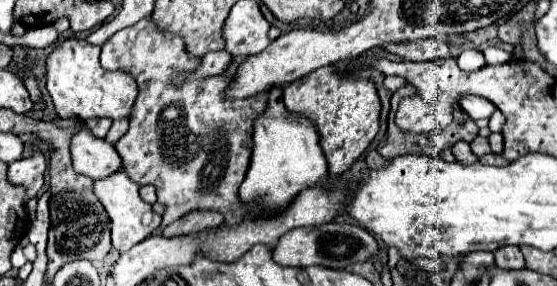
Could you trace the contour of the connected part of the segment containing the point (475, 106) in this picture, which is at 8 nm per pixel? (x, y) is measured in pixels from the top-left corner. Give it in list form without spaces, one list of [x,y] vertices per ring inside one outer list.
[[[465,95],[459,99],[459,105],[463,111],[467,111],[475,121],[477,119],[485,119],[491,117],[491,113],[495,111],[495,105],[489,99],[483,97],[473,97],[473,95]]]

